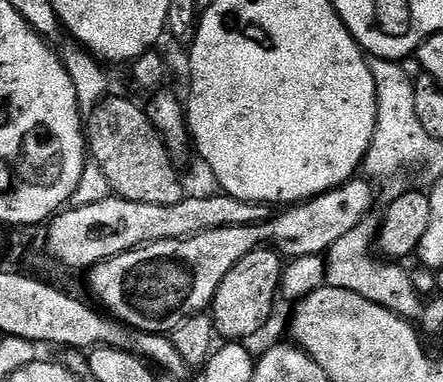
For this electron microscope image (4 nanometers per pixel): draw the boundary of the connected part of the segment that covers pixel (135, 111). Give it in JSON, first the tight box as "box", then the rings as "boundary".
{"box":[85,95,185,205],"boundary":[[[108,95],[99,102],[85,121],[85,140],[90,160],[109,179],[114,196],[137,203],[157,203],[172,205],[181,203],[185,196],[183,185],[179,182],[176,162],[165,143],[159,138],[159,132],[147,117],[127,97]]]}

